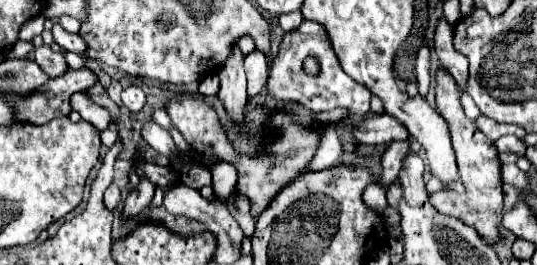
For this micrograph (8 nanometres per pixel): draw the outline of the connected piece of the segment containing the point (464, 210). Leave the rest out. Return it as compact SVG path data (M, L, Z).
M438 68L438 72L436 72L436 108L450 128L452 146L456 152L458 170L460 170L460 178L466 188L466 194L442 190L430 194L428 200L430 200L430 204L434 204L434 208L438 212L442 212L446 216L454 216L454 218L462 220L464 224L470 224L488 242L496 242L500 220L502 220L502 214L500 214L500 210L502 210L502 178L500 178L498 152L494 148L494 142L490 138L486 138L476 128L476 124L464 116L462 106L460 106L458 86L454 84L454 78L448 72L444 72L444 68Z

